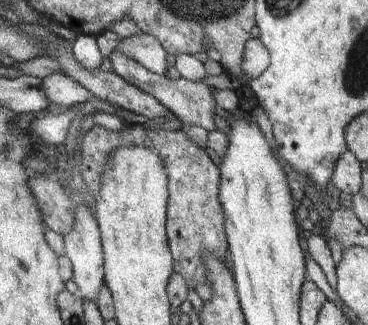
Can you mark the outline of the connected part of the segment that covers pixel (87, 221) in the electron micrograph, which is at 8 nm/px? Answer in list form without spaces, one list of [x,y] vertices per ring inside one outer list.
[[[75,204],[75,223],[73,229],[63,236],[65,242],[65,256],[70,259],[73,266],[74,284],[79,288],[79,296],[85,302],[93,302],[95,304],[100,289],[105,285],[105,261],[103,246],[101,243],[101,234],[97,225],[95,216],[89,211],[85,205]]]

